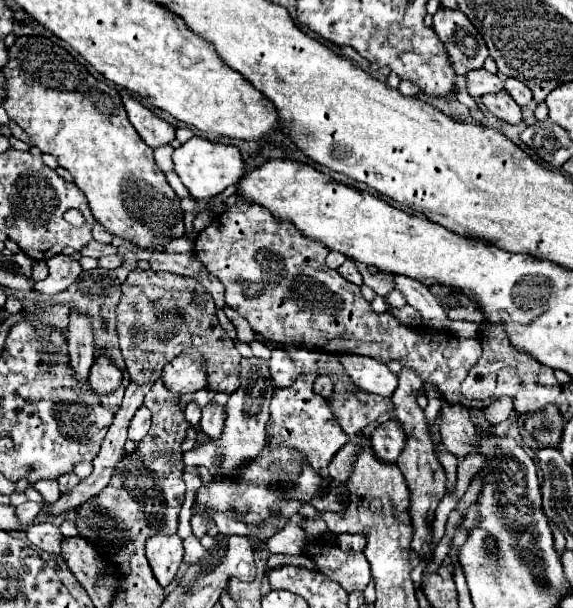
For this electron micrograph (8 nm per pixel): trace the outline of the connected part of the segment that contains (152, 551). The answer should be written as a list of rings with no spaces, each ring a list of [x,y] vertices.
[[[154,535],[146,541],[146,557],[148,563],[154,571],[154,577],[158,579],[158,583],[162,587],[166,587],[180,563],[182,563],[182,555],[184,555],[184,547],[182,547],[182,539],[178,535]]]

